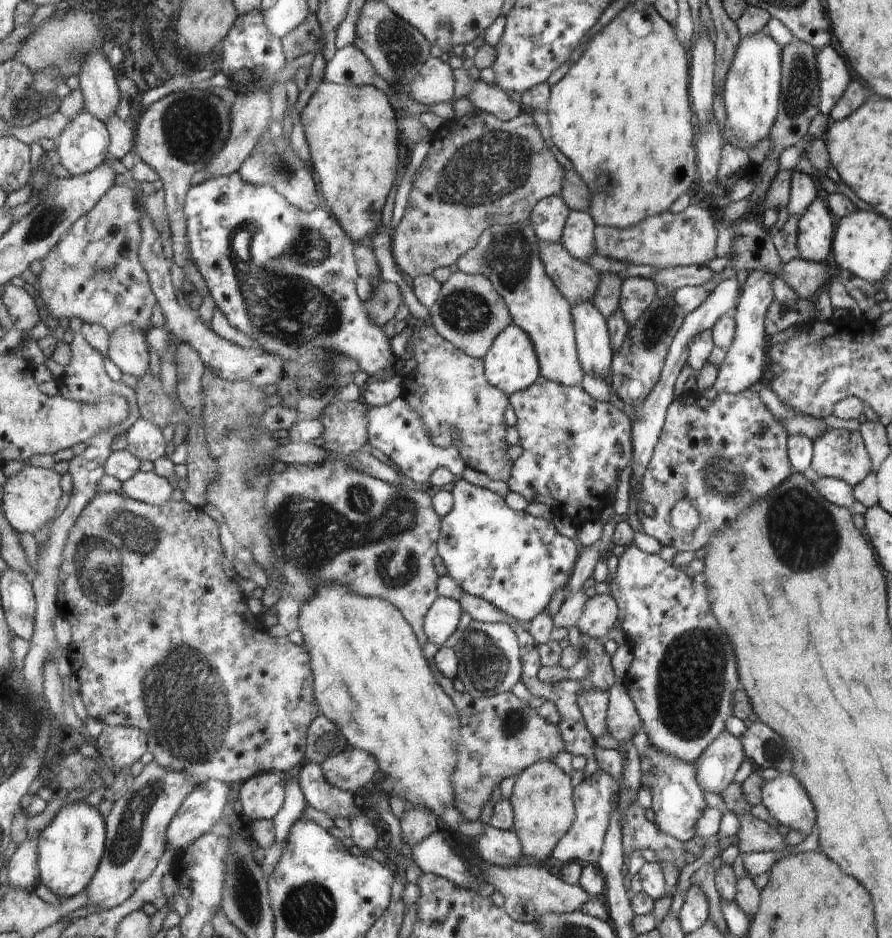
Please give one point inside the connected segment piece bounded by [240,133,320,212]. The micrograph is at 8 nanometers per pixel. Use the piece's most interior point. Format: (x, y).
(274, 163)

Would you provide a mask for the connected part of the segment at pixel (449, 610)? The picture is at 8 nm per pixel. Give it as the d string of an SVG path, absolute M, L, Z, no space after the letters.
M440 596L423 621L428 641L436 646L443 646L460 624L461 610L461 604L457 600Z

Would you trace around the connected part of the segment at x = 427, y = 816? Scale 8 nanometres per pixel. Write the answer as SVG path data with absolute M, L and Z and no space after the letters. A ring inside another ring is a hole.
M424 806L407 807L400 819L402 840L408 846L416 846L424 837L437 830L437 819L436 814L432 814Z

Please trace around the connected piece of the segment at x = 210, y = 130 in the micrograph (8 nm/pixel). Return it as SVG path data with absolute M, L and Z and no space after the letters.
M189 89L172 93L156 101L143 115L137 128L136 151L158 170L167 192L168 216L174 234L174 262L186 271L187 278L195 285L201 296L211 294L206 278L190 254L188 238L188 213L186 197L194 184L194 176L214 162L214 158L224 150L232 132L232 107L214 92Z

